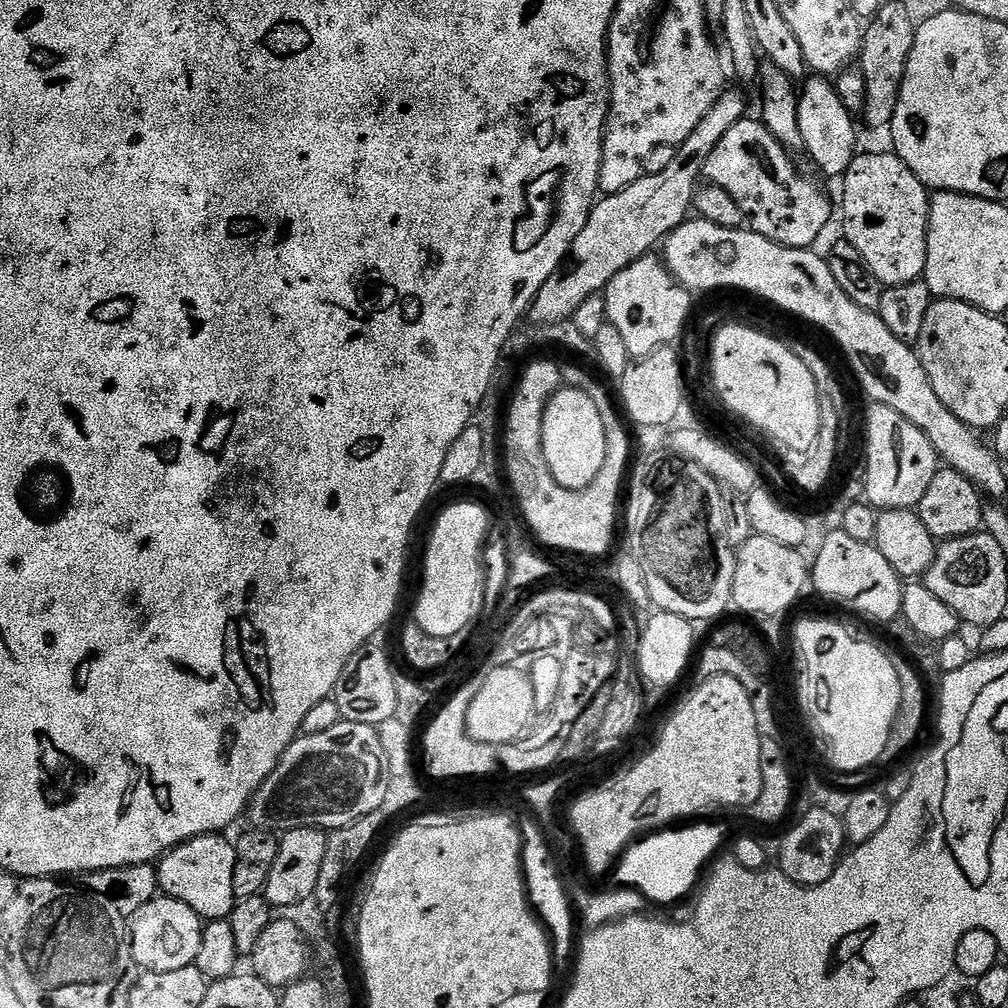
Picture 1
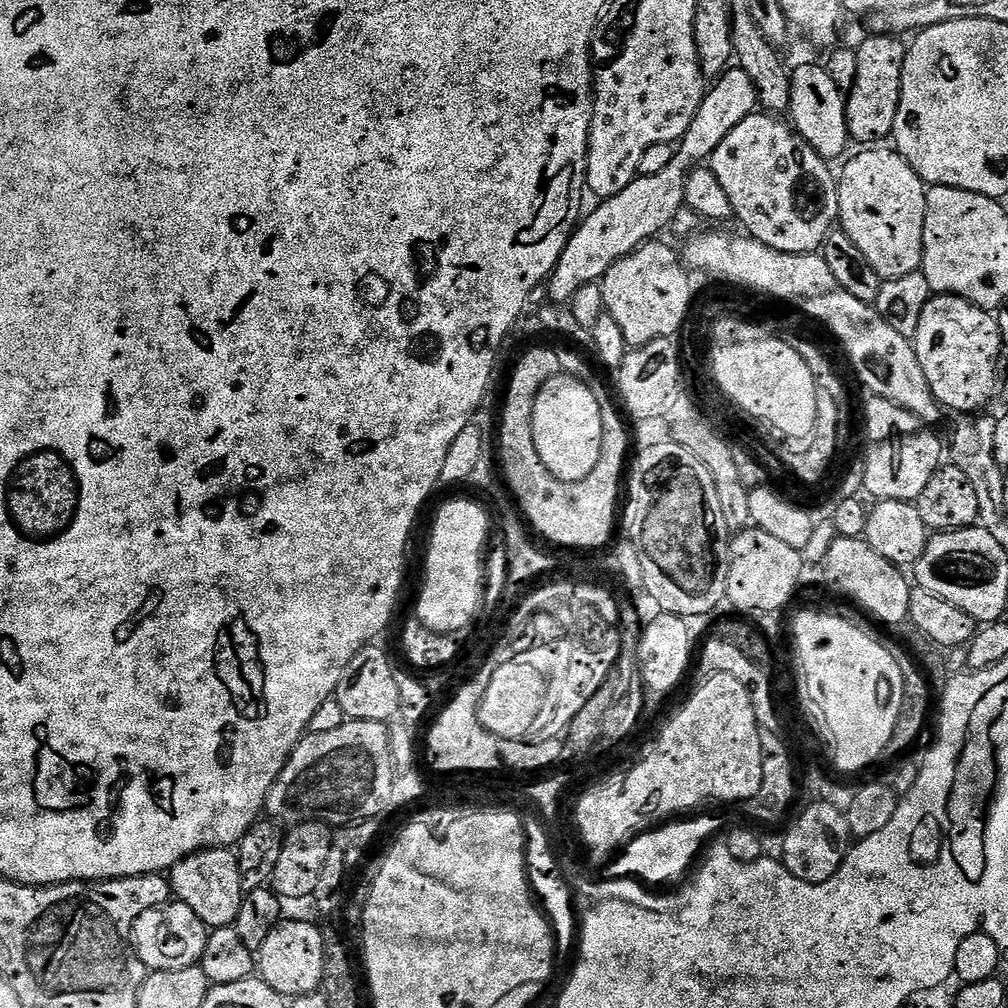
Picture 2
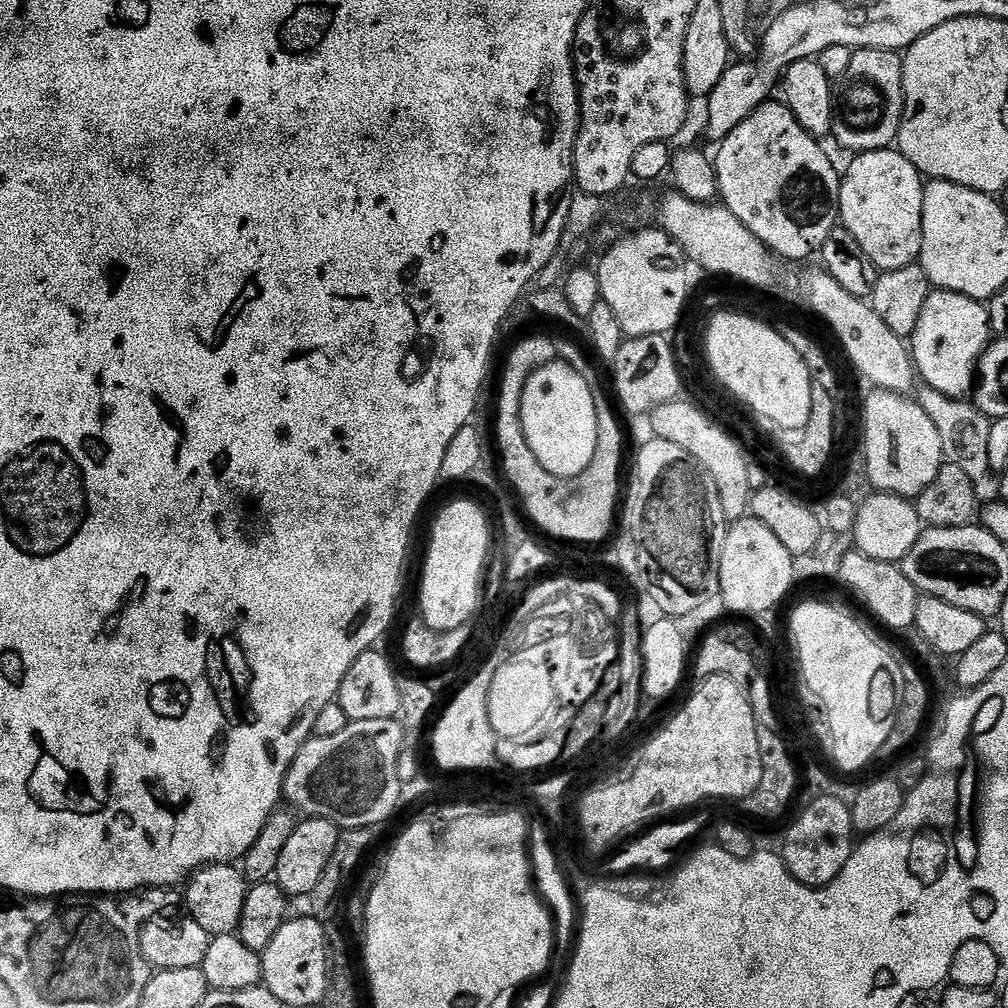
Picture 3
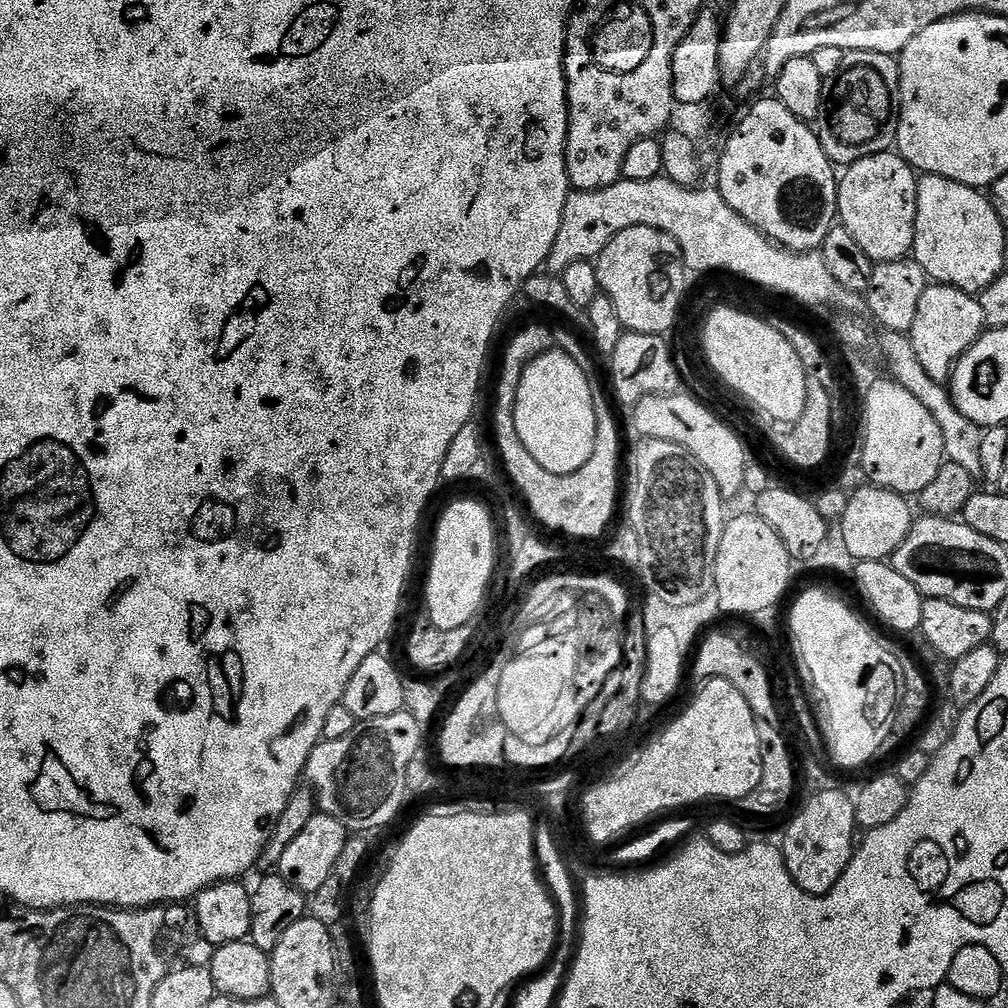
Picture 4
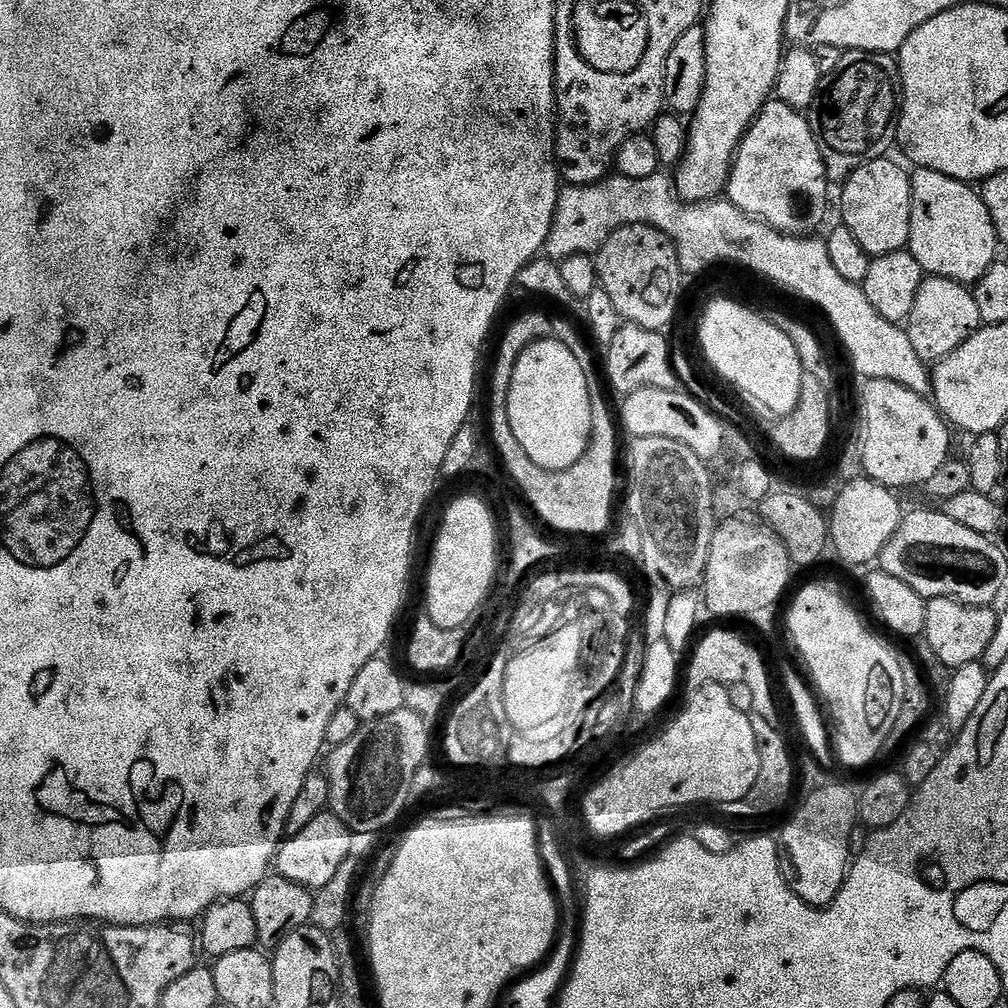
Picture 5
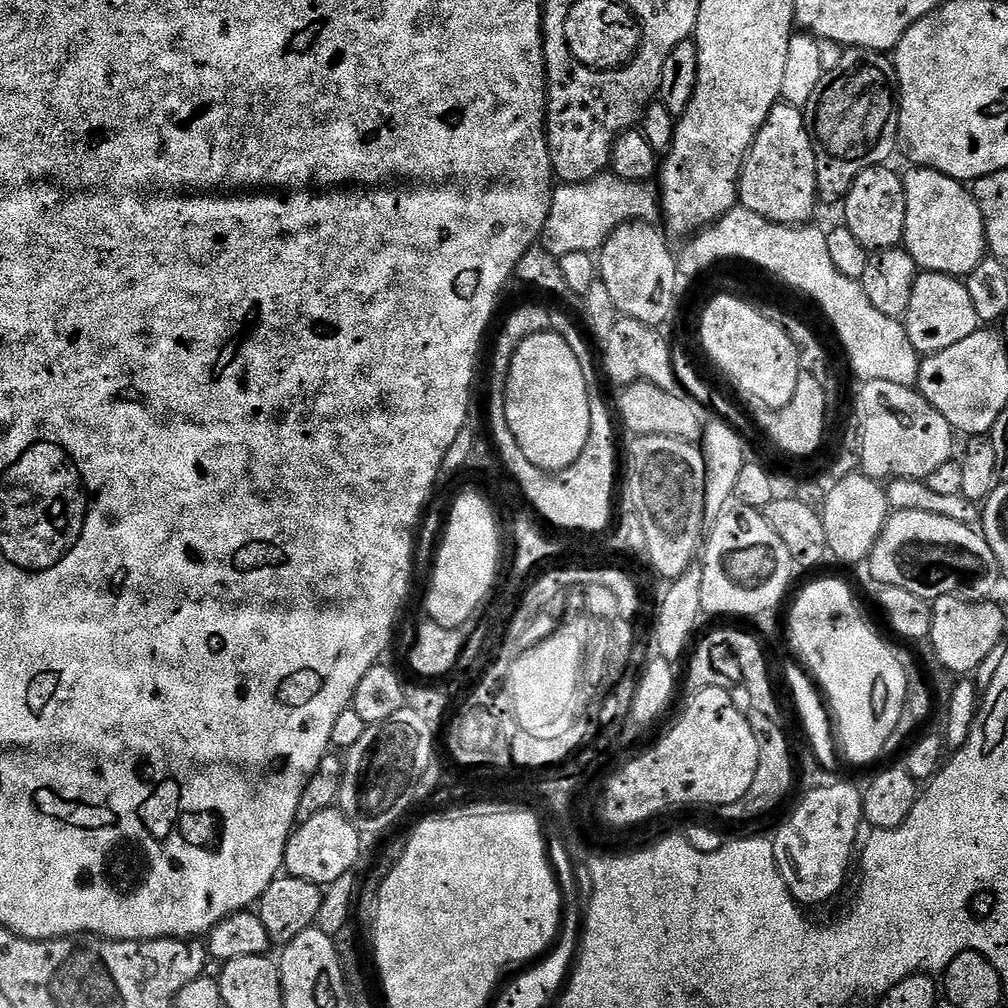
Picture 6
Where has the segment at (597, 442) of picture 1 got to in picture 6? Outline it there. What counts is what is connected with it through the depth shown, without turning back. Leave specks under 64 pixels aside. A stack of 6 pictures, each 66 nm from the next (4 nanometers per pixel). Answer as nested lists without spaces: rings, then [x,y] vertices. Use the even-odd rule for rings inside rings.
[[[551,330],[539,332],[530,338],[526,338],[518,346],[518,350],[514,350],[514,358],[508,367],[508,380],[504,384],[504,409],[506,410],[506,422],[518,442],[522,454],[526,454],[526,458],[530,458],[530,462],[534,466],[538,466],[543,472],[560,472],[577,460],[582,454],[590,434],[590,398],[586,390],[586,377],[582,375],[582,366],[578,366],[578,357],[574,355],[574,350],[570,350],[570,346],[566,343],[566,338],[562,338],[557,332]]]

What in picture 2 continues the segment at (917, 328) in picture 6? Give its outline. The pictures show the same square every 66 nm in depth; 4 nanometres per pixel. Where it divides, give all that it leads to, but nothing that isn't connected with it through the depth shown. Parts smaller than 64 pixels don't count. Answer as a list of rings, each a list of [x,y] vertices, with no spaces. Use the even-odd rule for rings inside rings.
[[[933,295],[922,310],[914,347],[922,374],[930,382],[941,409],[952,414],[980,414],[996,396],[996,371],[1000,368],[1000,351],[1005,351],[998,322],[991,311],[980,308],[960,296]]]

